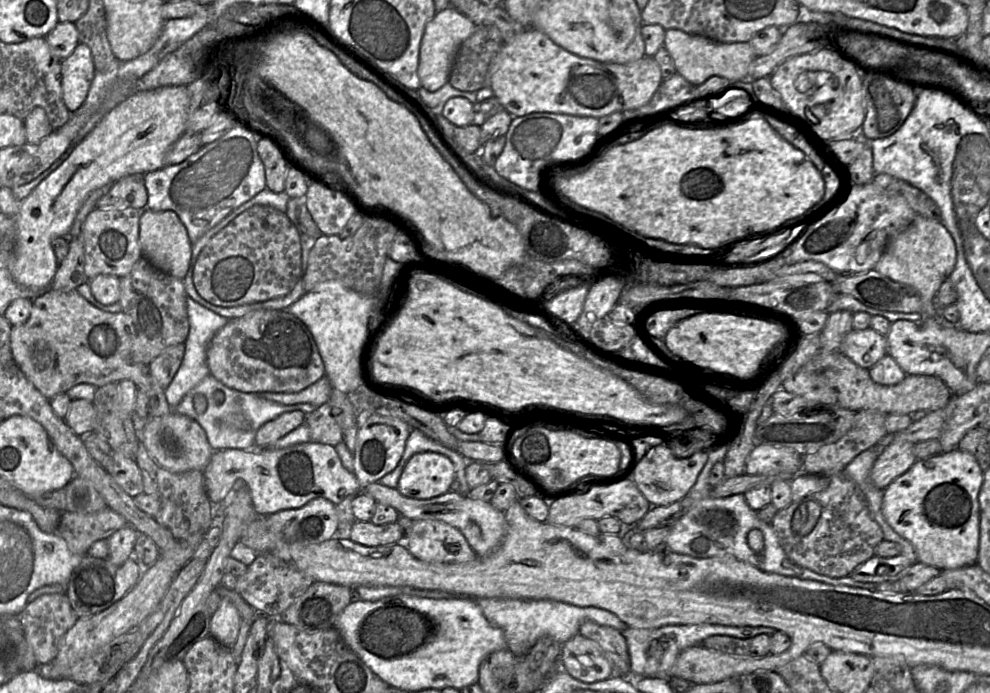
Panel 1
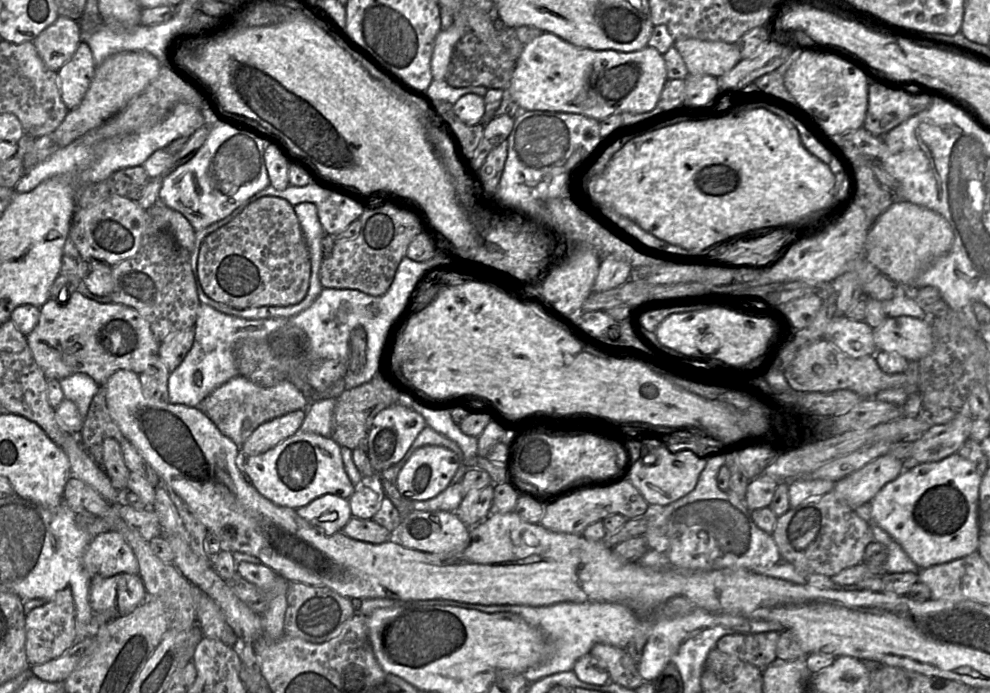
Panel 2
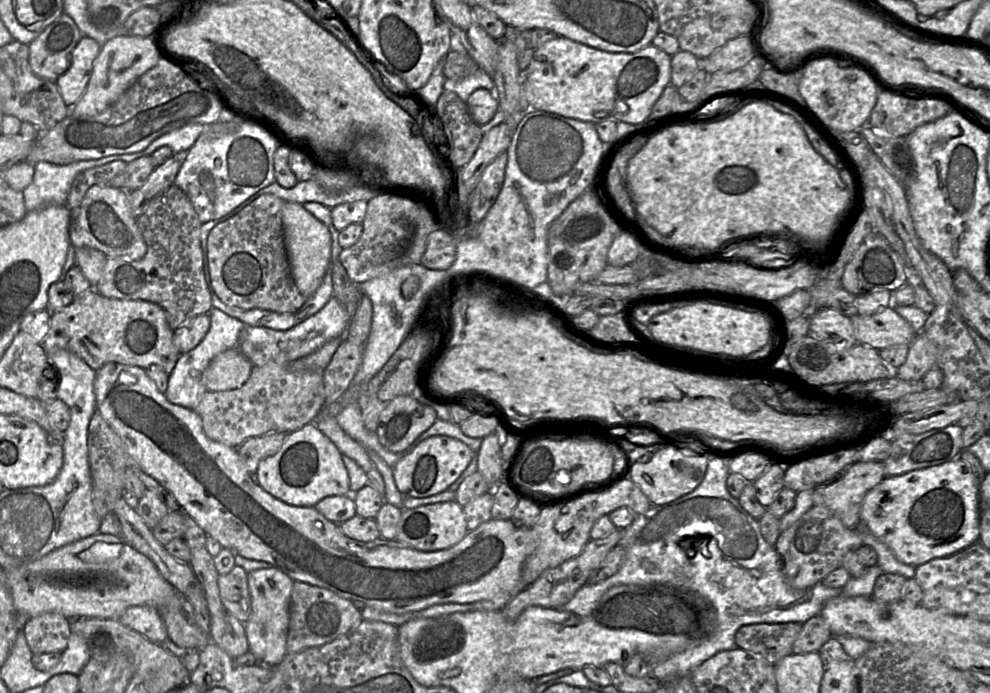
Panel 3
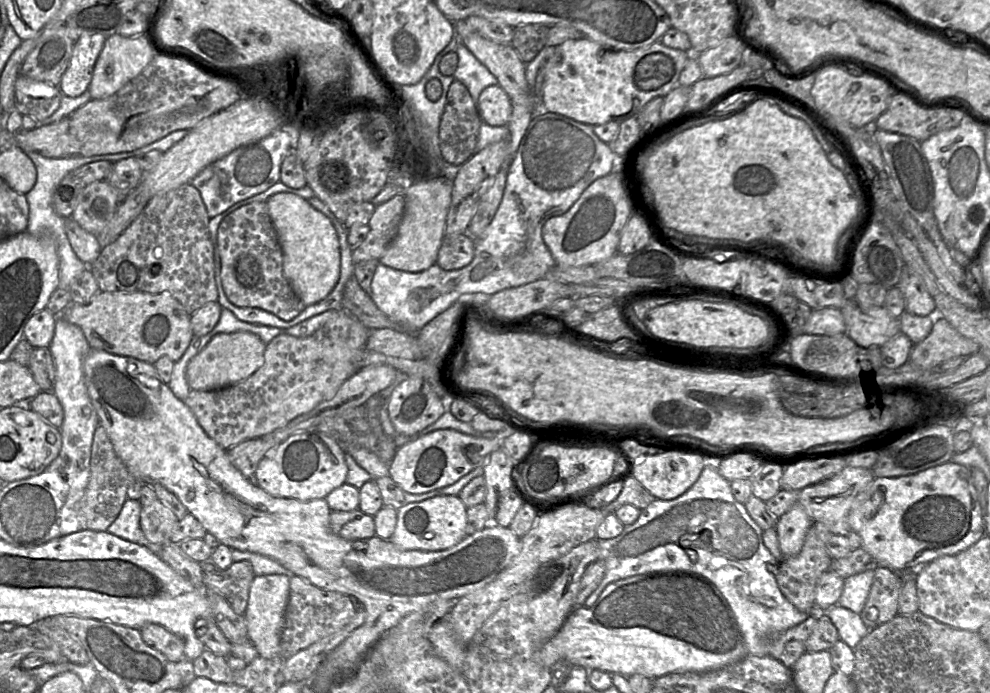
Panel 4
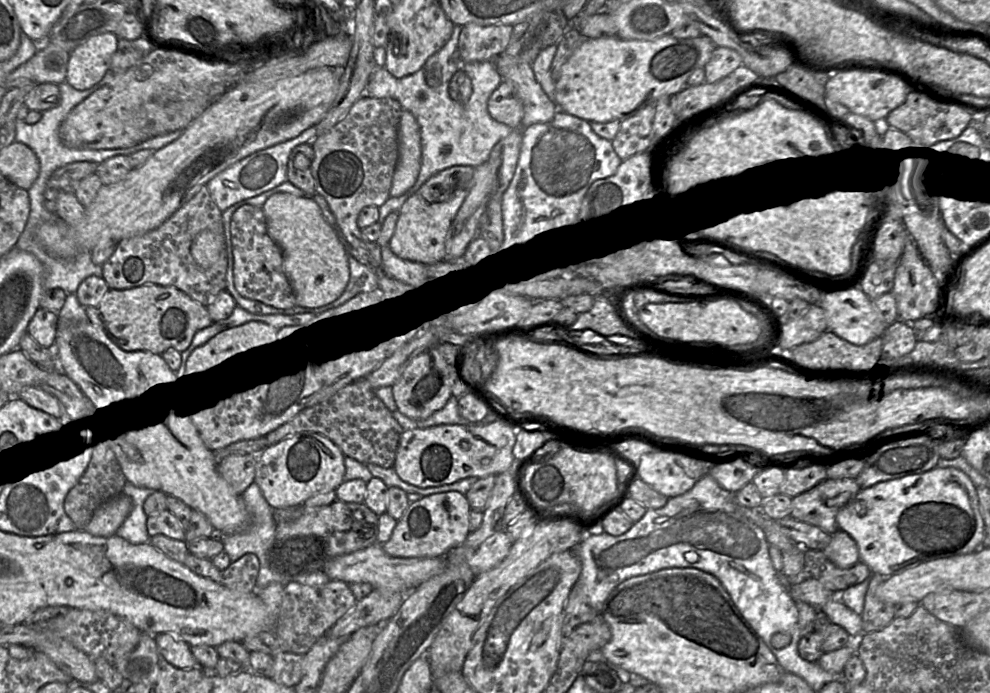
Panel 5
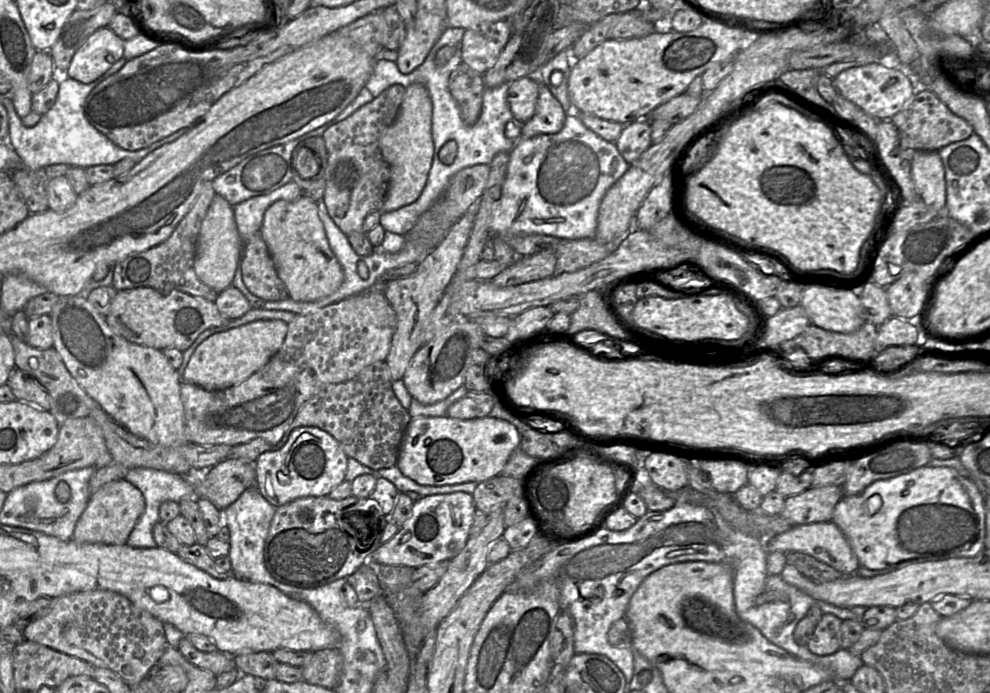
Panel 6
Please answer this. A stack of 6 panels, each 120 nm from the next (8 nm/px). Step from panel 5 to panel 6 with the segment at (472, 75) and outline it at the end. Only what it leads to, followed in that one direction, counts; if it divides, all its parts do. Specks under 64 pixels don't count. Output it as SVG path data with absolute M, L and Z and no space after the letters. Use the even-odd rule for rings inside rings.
M447 26L443 34L430 50L424 62L409 74L403 74L396 62L376 58L370 78L365 84L374 97L379 96L393 84L400 84L407 88L414 83L426 87L432 102L432 139L434 155L426 185L418 199L408 205L392 211L383 211L379 223L386 232L406 235L415 225L418 218L430 208L446 191L452 177L460 170L477 164L490 164L499 152L510 152L522 139L521 127L523 123L517 121L507 101L510 83L503 83L497 87L486 88L483 94L481 114L473 125L463 122L458 104L449 90L449 77L462 63L461 41L465 29ZM446 46L456 46L453 57L444 65L435 63L436 54Z

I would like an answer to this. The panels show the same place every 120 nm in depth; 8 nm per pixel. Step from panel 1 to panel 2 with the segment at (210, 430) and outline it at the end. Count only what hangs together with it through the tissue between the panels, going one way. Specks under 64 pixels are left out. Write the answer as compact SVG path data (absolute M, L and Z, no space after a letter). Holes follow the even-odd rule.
M237 376L217 387L200 403L199 408L223 435L241 447L261 424L297 410L306 413L309 404L309 399L290 382L281 382L273 387L263 387L245 377Z

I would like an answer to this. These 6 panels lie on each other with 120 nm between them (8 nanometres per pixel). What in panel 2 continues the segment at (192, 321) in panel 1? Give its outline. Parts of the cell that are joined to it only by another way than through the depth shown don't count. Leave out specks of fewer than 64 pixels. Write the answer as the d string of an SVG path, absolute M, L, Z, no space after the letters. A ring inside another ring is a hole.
M201 303L194 324L193 345L181 364L169 374L168 402L199 407L200 403L217 387L239 376L235 360L235 349L239 343L245 340L263 339L273 333L277 326L286 323L288 319L280 317L257 320L238 318L223 314Z

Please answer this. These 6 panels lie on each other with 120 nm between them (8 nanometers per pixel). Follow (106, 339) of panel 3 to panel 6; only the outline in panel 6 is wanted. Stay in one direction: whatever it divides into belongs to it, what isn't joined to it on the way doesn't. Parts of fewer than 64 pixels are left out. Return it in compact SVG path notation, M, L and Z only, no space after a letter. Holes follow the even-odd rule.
M139 287L118 291L110 304L105 321L113 332L131 343L160 351L175 348L183 353L203 331L221 327L230 320L219 313L214 302L204 298L191 296L175 289L162 292L151 287Z

